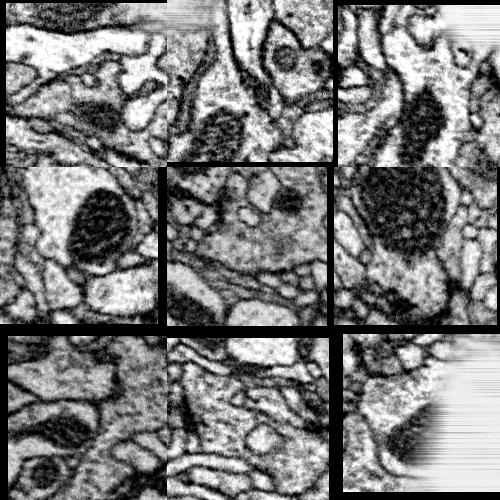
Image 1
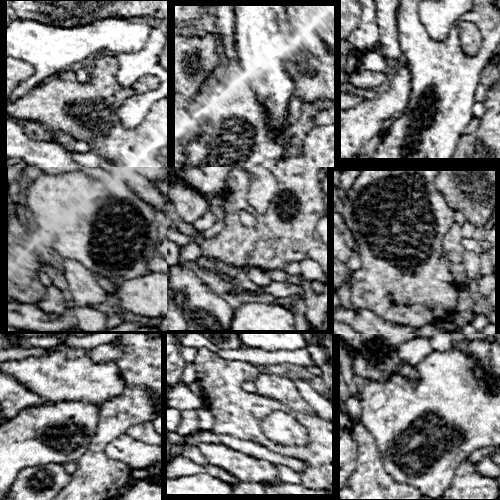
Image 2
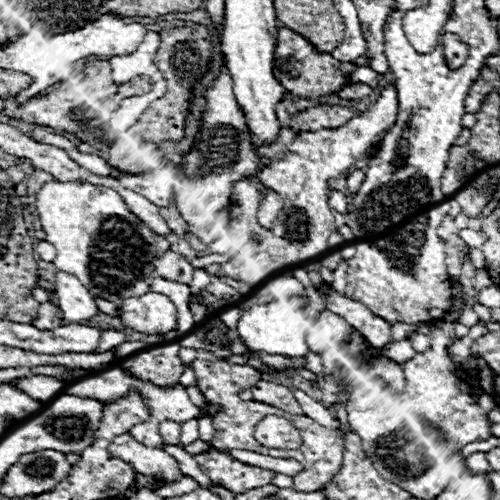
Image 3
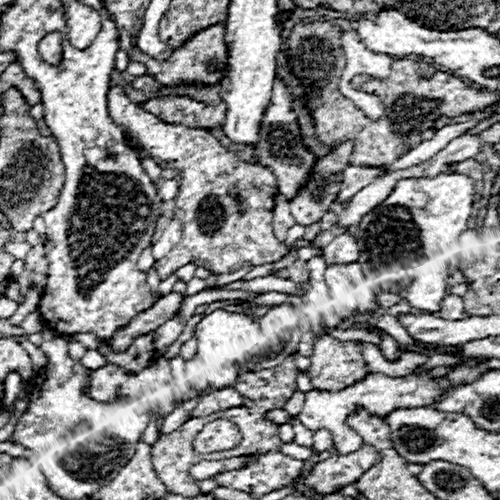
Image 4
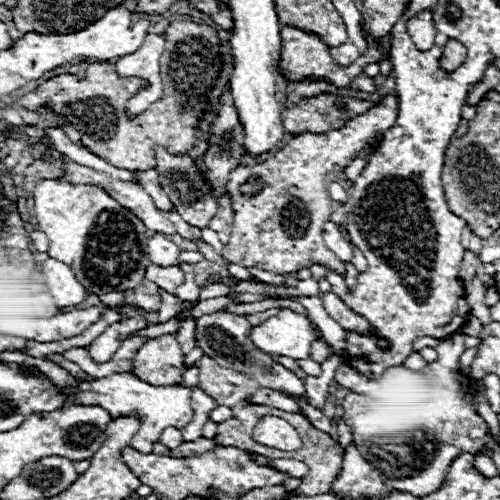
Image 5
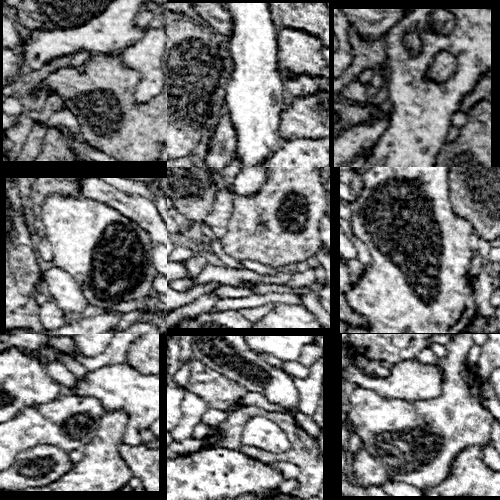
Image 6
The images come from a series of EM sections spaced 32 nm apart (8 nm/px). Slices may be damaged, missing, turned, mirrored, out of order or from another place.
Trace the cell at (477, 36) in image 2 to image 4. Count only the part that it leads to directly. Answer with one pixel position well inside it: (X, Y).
(50, 48)

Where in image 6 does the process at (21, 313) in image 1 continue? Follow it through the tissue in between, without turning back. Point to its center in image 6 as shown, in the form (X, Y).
(53, 318)

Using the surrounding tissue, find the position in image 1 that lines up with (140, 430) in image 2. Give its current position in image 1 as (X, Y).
(146, 438)

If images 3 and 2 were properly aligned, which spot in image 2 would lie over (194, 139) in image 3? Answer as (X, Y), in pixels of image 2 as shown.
(207, 133)

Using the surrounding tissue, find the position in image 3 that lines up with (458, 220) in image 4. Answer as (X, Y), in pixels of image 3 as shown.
(54, 231)

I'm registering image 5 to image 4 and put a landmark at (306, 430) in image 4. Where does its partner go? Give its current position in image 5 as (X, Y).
(187, 427)

